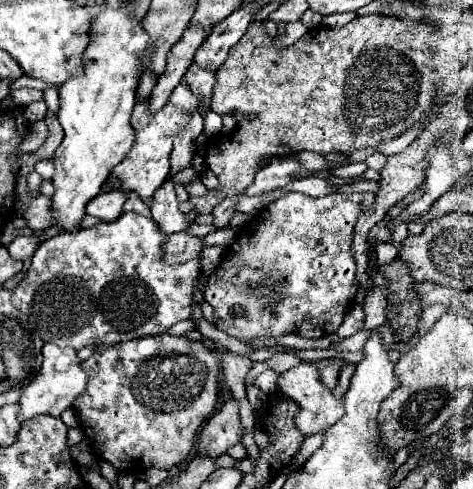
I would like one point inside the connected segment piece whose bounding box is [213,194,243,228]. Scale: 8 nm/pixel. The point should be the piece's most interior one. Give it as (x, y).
(222, 212)

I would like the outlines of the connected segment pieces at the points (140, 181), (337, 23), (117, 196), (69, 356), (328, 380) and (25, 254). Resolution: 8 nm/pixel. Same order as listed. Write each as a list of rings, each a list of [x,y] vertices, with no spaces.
[[[181,82],[173,90],[167,104],[155,114],[149,112],[149,100],[135,104],[133,118],[131,118],[131,122],[137,128],[135,130],[135,146],[111,170],[111,176],[119,180],[119,184],[125,192],[137,192],[145,204],[151,202],[151,194],[167,180],[167,166],[169,166],[169,154],[171,154],[171,148],[173,148],[173,140],[187,126],[187,122],[191,120],[191,116],[197,108],[199,108],[199,100],[195,98],[195,94],[187,86],[187,82]]]
[[[354,11],[324,16],[322,20],[322,25],[329,28],[345,26],[356,16],[357,14]]]
[[[109,190],[109,192],[101,192],[99,196],[95,196],[89,204],[87,204],[87,214],[103,220],[103,222],[111,222],[117,220],[123,214],[123,204],[127,200],[127,194],[121,190]]]
[[[45,344],[43,346],[43,364],[35,380],[23,390],[19,398],[21,406],[21,416],[19,420],[29,420],[33,416],[49,414],[49,416],[59,416],[63,410],[71,406],[71,402],[85,392],[87,388],[87,372],[81,368],[81,362],[77,358],[77,352],[73,348],[59,348],[57,344]]]
[[[327,358],[321,362],[315,362],[315,366],[319,368],[325,385],[331,390],[334,389],[339,378],[339,370],[343,366],[343,360],[341,358]]]
[[[17,236],[17,238],[7,246],[7,250],[9,250],[11,258],[15,258],[15,260],[19,260],[19,262],[29,262],[39,244],[41,244],[41,240],[35,238],[35,236]]]

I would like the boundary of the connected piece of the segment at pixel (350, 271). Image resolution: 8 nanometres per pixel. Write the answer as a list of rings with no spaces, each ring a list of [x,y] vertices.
[[[291,192],[271,202],[255,218],[243,224],[235,242],[227,248],[221,264],[205,286],[205,300],[215,310],[217,328],[241,342],[289,332],[307,338],[321,338],[337,332],[357,294],[355,260],[351,254],[353,226],[359,214],[371,210],[373,204],[373,192],[337,192],[323,198]]]

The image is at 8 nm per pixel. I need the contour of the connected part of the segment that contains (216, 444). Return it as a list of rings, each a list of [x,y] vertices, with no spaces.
[[[229,400],[225,406],[205,424],[197,452],[199,454],[225,454],[227,448],[241,442],[243,436],[243,424],[239,414],[239,402]]]

